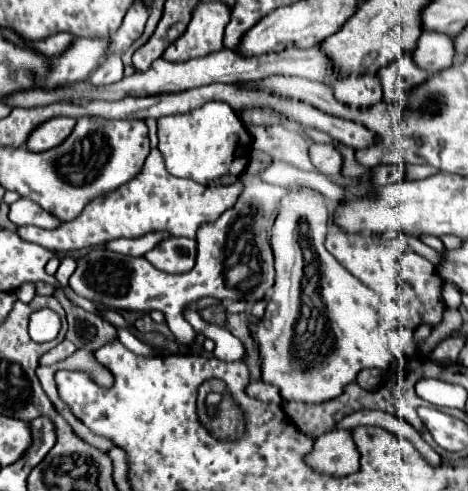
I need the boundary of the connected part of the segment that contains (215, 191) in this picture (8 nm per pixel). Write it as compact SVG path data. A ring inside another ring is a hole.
M151 149L147 155L139 175L127 181L123 187L113 193L91 201L83 213L71 223L63 223L57 229L39 229L39 227L19 227L17 233L23 241L37 243L51 251L79 251L87 247L95 247L99 243L107 243L111 239L127 237L137 239L147 233L165 231L173 237L189 237L195 239L197 229L203 223L213 223L223 215L223 211L235 205L235 199L243 193L243 181L237 179L235 185L199 185L189 179L179 179L165 169L163 155L159 149ZM193 223L193 225L191 225Z

